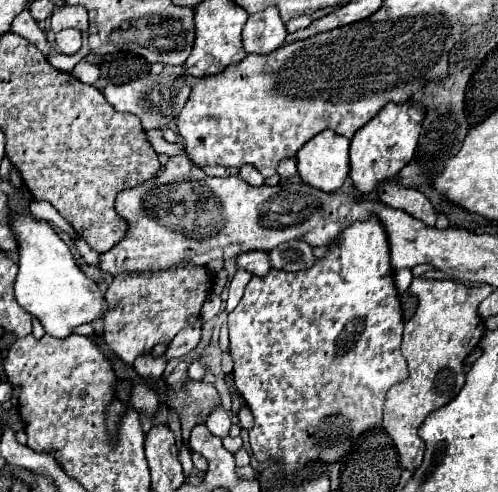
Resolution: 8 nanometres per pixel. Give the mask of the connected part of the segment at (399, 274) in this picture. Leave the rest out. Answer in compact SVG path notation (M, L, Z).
M400 269L400 271L396 271L396 287L398 287L400 293L410 287L410 281L412 281L412 269Z

